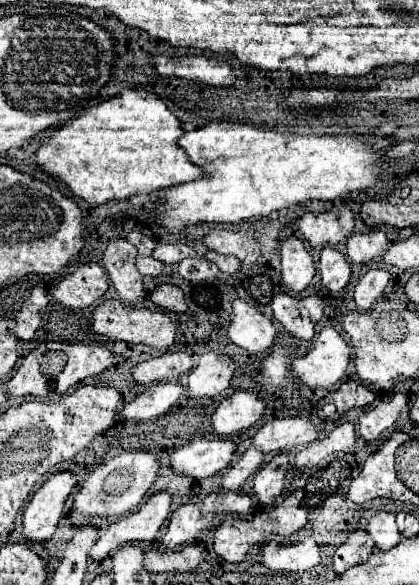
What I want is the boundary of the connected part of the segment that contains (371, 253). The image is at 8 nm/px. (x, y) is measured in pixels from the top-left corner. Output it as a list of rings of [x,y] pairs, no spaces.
[[[369,231],[369,233],[353,233],[347,239],[347,259],[351,263],[369,263],[383,255],[387,249],[385,233],[381,231]]]

